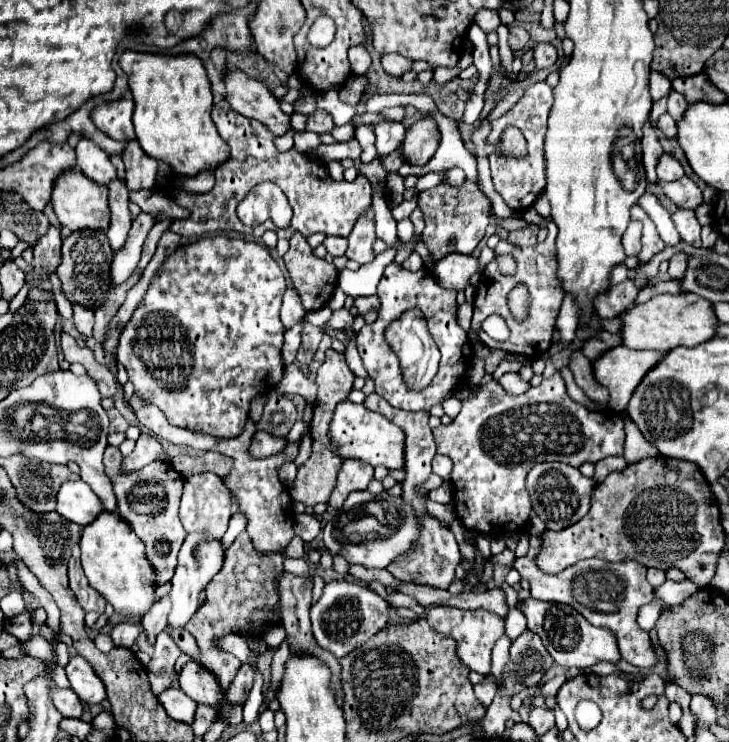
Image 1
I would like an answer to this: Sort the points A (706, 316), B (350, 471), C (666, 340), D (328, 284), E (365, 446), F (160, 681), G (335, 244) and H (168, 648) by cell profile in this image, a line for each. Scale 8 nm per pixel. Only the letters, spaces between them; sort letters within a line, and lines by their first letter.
A C
B
D
E
F H
G

